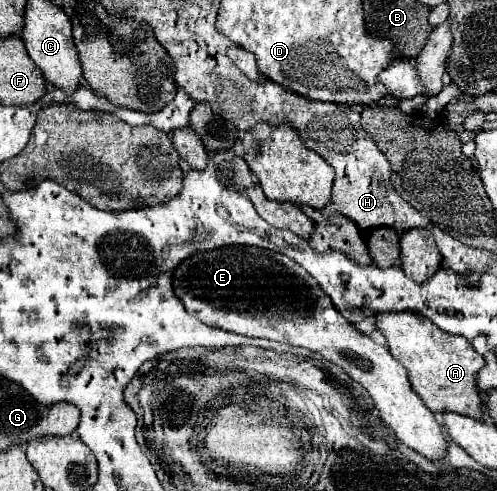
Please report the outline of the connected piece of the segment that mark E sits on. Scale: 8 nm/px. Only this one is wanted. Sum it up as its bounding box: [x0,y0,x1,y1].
[172,246,446,460]

